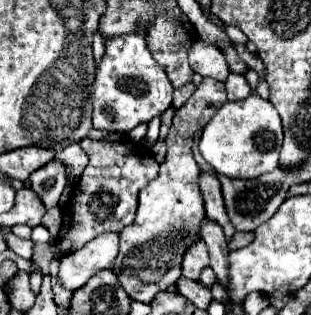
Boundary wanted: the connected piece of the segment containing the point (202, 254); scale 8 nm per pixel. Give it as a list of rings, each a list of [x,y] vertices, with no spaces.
[[[196,240],[184,254],[184,260],[182,260],[182,276],[186,278],[192,278],[192,280],[198,280],[202,268],[208,266],[208,250],[204,246],[204,242]]]

